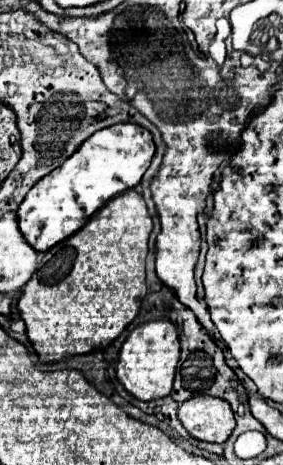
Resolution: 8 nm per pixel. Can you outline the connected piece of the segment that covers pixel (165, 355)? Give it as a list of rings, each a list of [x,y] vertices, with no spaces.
[[[152,320],[136,326],[122,344],[120,358],[116,364],[116,376],[122,382],[122,386],[138,400],[164,398],[172,390],[178,360],[180,360],[180,342],[176,326],[170,320]]]

